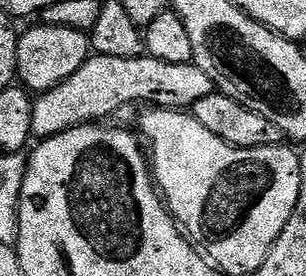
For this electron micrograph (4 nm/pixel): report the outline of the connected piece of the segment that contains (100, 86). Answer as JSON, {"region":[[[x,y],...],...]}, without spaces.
{"region":[[[92,53],[69,80],[61,80],[57,88],[42,91],[35,98],[31,133],[39,140],[52,138],[78,126],[102,123],[110,119],[117,108],[143,102],[151,102],[147,104],[155,108],[186,111],[195,106],[197,100],[213,93],[216,93],[213,80],[209,80],[209,76],[205,76],[192,61],[165,64],[165,60],[150,56],[125,60],[122,56]]]}

